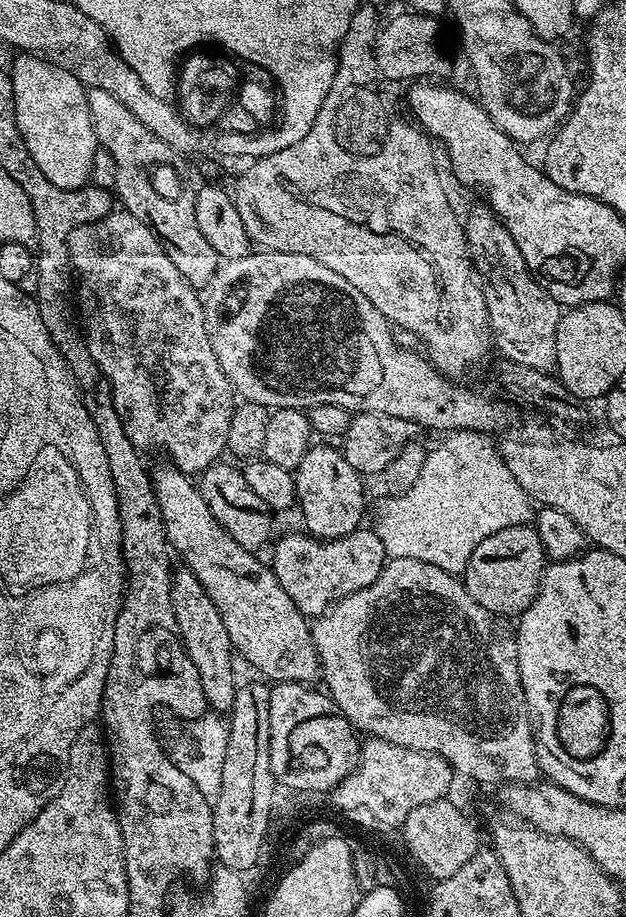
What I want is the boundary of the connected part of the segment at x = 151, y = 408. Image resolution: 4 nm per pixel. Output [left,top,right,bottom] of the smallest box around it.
[68,210,238,474]

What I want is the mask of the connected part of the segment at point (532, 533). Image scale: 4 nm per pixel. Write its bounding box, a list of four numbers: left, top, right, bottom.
[462,523,545,618]

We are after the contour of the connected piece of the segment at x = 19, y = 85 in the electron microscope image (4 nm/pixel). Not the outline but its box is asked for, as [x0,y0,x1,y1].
[10,54,98,190]

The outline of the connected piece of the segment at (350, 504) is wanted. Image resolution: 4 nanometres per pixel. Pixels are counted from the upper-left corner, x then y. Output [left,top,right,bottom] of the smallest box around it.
[294,442,365,540]

